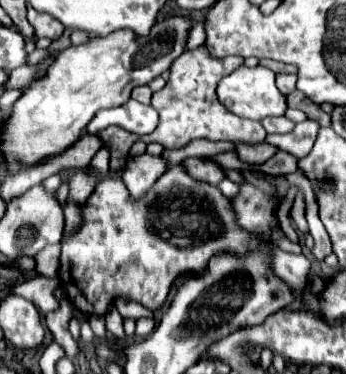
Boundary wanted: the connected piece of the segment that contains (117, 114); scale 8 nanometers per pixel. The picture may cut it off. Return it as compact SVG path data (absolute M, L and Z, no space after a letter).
M129 99L125 105L115 109L101 109L93 121L87 125L89 133L97 133L103 127L117 125L127 131L133 131L137 135L151 133L159 123L159 115L151 105L143 105L135 99Z

